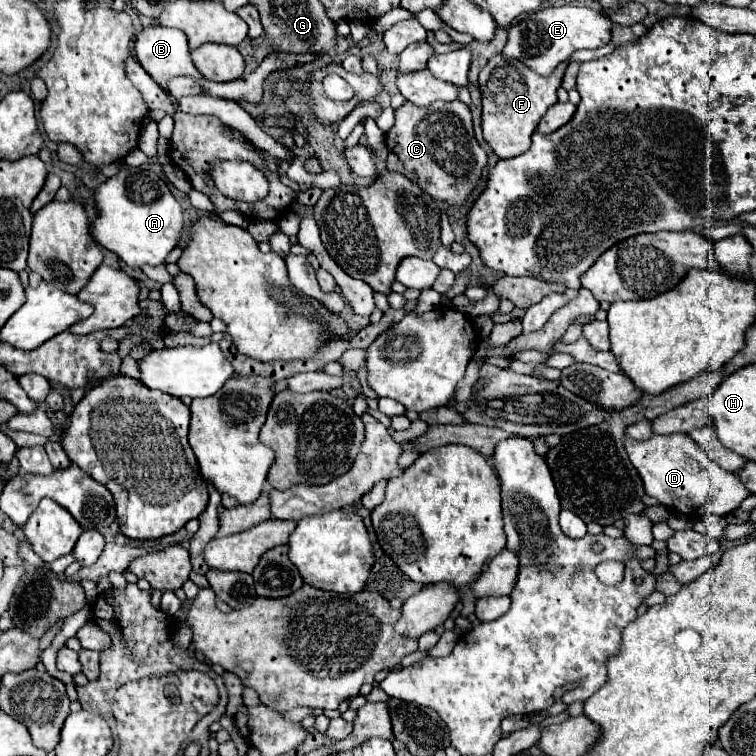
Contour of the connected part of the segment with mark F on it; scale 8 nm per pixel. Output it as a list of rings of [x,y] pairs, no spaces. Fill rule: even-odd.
[[[494,55],[486,67],[480,71],[480,91],[482,91],[482,133],[484,141],[500,159],[516,157],[530,147],[530,137],[536,131],[542,115],[558,101],[556,91],[562,85],[562,75],[570,61],[560,63],[552,75],[534,75],[526,65]]]

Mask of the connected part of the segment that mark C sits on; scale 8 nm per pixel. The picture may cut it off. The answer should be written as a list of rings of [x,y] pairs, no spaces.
[[[406,101],[394,111],[396,123],[386,133],[388,157],[386,167],[398,171],[416,183],[434,199],[442,199],[450,205],[460,205],[476,187],[488,155],[474,139],[472,115],[462,101],[436,101],[428,107],[418,107]]]

